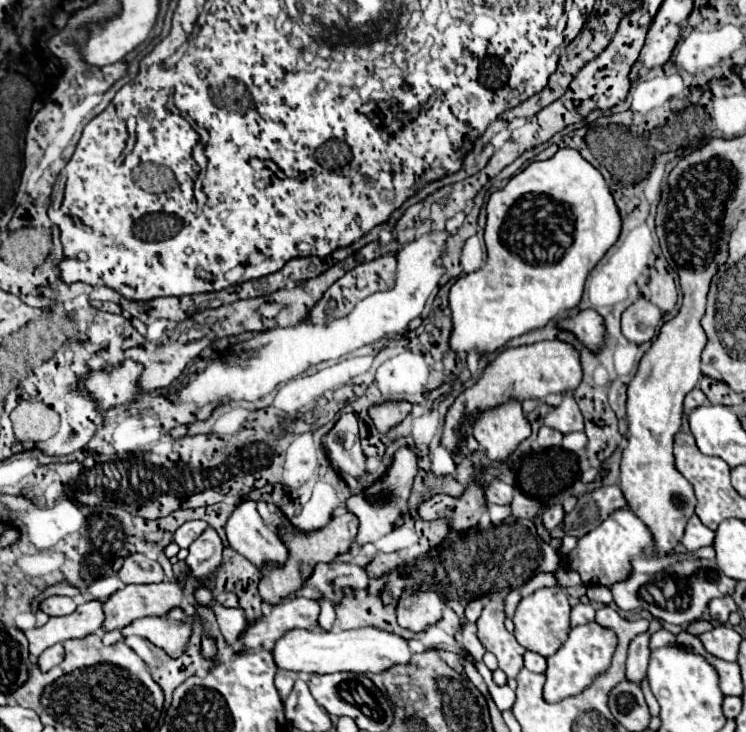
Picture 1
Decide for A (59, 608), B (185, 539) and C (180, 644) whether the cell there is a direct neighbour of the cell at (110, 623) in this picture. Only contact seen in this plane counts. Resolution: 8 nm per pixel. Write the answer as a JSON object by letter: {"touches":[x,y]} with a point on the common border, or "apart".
{"A":"apart","B":"apart","C":{"touches":[141,617]}}

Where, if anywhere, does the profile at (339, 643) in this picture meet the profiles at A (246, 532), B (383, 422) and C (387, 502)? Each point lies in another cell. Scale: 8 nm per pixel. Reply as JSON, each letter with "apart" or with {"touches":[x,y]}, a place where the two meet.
{"A":"apart","B":"apart","C":"apart"}

